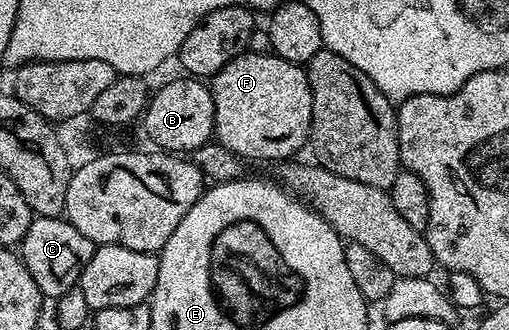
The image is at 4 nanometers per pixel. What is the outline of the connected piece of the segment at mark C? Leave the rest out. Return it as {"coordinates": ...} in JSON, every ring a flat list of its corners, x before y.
{"coordinates":[[35,216,21,239,20,256,28,267,32,279,36,279,36,287,43,298,56,299,77,286,95,248,94,242,80,235,80,231,76,231,76,227,72,227,70,221,62,217]]}

